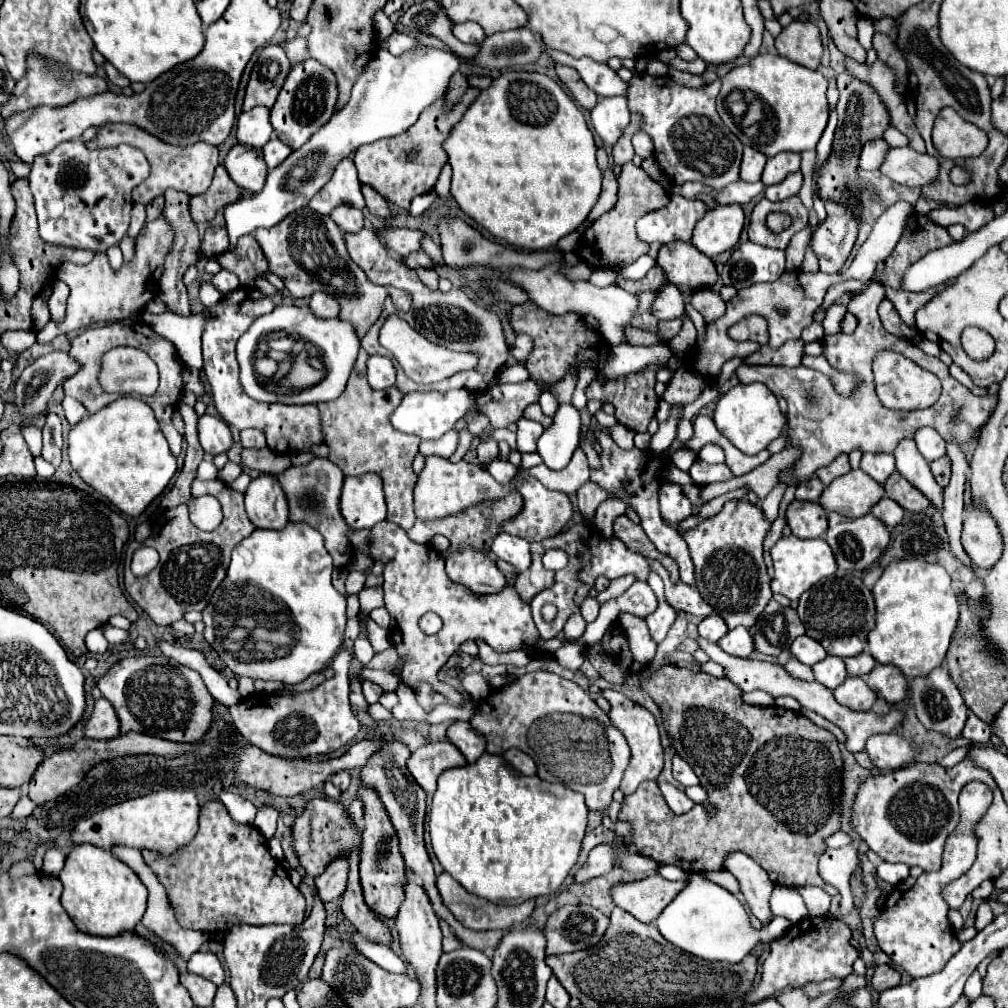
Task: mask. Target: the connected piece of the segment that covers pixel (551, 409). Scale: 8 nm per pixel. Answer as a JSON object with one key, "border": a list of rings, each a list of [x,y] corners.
{"border":[[[543,393],[543,395],[541,395],[539,405],[541,405],[543,413],[549,415],[549,417],[553,417],[555,411],[557,411],[557,399],[553,399],[553,395],[549,395],[549,393]]]}

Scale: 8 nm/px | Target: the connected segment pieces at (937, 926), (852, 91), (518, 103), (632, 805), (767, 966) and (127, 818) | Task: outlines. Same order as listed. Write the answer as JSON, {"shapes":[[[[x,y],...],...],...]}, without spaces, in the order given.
{"shapes":[[[[973,781],[965,785],[959,795],[961,827],[957,827],[957,831],[951,833],[945,842],[943,867],[936,872],[923,872],[917,879],[909,877],[895,885],[895,889],[885,899],[881,915],[875,919],[875,937],[879,947],[911,977],[923,977],[941,971],[941,967],[945,967],[945,963],[961,949],[961,943],[947,921],[949,905],[943,901],[941,889],[971,869],[977,851],[973,823],[985,815],[991,799],[991,789],[985,783]]],[[[837,77],[837,89],[839,89],[839,103],[837,103],[839,125],[833,139],[833,149],[813,179],[817,185],[819,199],[857,209],[863,203],[865,191],[869,191],[857,175],[861,147],[869,139],[883,137],[883,133],[891,127],[891,119],[885,103],[869,83],[863,83],[857,77]]],[[[505,71],[501,73],[497,79],[493,79],[491,87],[485,89],[479,97],[477,103],[473,103],[473,107],[469,107],[469,111],[463,115],[461,123],[453,129],[453,135],[449,135],[449,139],[445,141],[445,151],[449,151],[449,163],[453,167],[453,181],[451,181],[451,195],[455,197],[455,201],[459,203],[459,207],[473,217],[479,225],[483,225],[489,233],[495,235],[497,239],[503,239],[509,245],[527,249],[527,251],[541,251],[541,249],[549,249],[553,245],[557,245],[557,241],[565,235],[569,235],[571,231],[575,231],[589,215],[589,211],[593,209],[593,205],[597,203],[597,197],[601,193],[601,171],[597,167],[595,161],[595,143],[593,143],[593,135],[587,129],[587,123],[581,115],[581,111],[577,109],[577,105],[567,97],[567,93],[559,87],[559,83],[555,83],[553,79],[549,79],[543,73],[527,73],[527,71]]],[[[667,665],[657,673],[647,675],[643,679],[643,689],[659,705],[671,745],[701,779],[701,787],[709,793],[709,801],[717,807],[717,815],[710,817],[699,804],[685,815],[676,815],[668,808],[656,781],[644,781],[633,795],[623,799],[619,811],[619,819],[633,825],[635,851],[657,863],[683,867],[689,873],[721,871],[727,853],[743,851],[755,859],[777,885],[817,885],[829,895],[837,895],[837,889],[827,885],[817,873],[817,861],[825,851],[825,837],[839,831],[841,821],[839,791],[843,761],[837,739],[801,713],[783,707],[747,705],[741,699],[743,691],[735,687],[733,681],[717,679],[703,671]]],[[[829,915],[805,917],[795,923],[779,939],[771,941],[771,953],[763,961],[761,983],[747,995],[747,1003],[759,1003],[783,989],[799,989],[809,981],[825,981],[835,977],[845,979],[853,971],[853,961],[859,957],[849,939],[851,929],[841,919],[833,919]]],[[[165,787],[151,791],[149,795],[121,801],[79,821],[77,827],[73,829],[73,841],[91,843],[103,849],[111,849],[113,845],[125,845],[135,849],[153,849],[163,855],[171,855],[173,851],[181,849],[195,837],[199,827],[197,819],[199,819],[197,795],[189,789],[179,791]]]]}

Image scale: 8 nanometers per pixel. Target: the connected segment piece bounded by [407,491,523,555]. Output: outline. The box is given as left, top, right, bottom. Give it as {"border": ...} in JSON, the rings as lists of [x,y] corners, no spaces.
{"border":[[[511,491],[503,499],[481,501],[477,505],[469,507],[467,511],[461,511],[461,513],[455,513],[455,515],[449,515],[449,517],[443,517],[443,519],[435,519],[435,521],[421,521],[421,519],[417,519],[415,525],[407,531],[407,535],[413,541],[417,541],[417,543],[427,543],[437,533],[445,535],[451,541],[451,549],[445,551],[443,555],[449,555],[451,551],[455,551],[459,547],[465,547],[465,545],[473,545],[477,549],[489,549],[493,537],[501,531],[501,523],[505,519],[511,519],[513,515],[517,515],[517,511],[521,511],[521,503],[523,503],[521,495],[517,495],[517,491]]]}

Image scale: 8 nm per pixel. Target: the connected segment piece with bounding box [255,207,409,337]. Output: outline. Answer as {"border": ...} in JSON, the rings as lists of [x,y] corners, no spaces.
{"border":[[[303,207],[301,211],[287,215],[281,223],[277,223],[277,227],[255,231],[255,239],[269,259],[269,271],[283,279],[285,289],[293,297],[311,297],[315,291],[337,295],[343,305],[339,319],[353,323],[359,337],[363,337],[365,331],[369,331],[369,327],[381,317],[387,297],[393,301],[397,311],[409,311],[409,295],[405,295],[405,291],[397,291],[393,287],[377,287],[375,283],[369,283],[365,279],[365,273],[351,263],[345,251],[343,231],[333,223],[331,217],[317,215],[315,211]]]}

